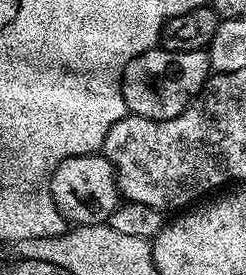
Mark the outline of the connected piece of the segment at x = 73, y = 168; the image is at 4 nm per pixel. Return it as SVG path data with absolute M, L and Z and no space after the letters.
M102 154L65 158L55 165L50 177L51 200L59 212L75 226L106 224L115 208L121 204L119 181L115 178L115 167Z

